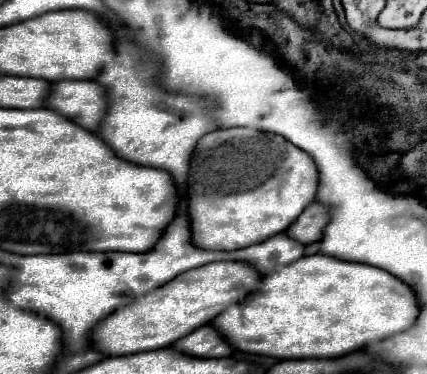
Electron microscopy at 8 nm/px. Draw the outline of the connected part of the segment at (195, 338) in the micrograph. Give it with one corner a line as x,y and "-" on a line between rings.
211,324
201,326
201,330
181,338
181,342
175,342
173,348
197,358
223,358
235,352
233,346
221,336
219,330
213,330

